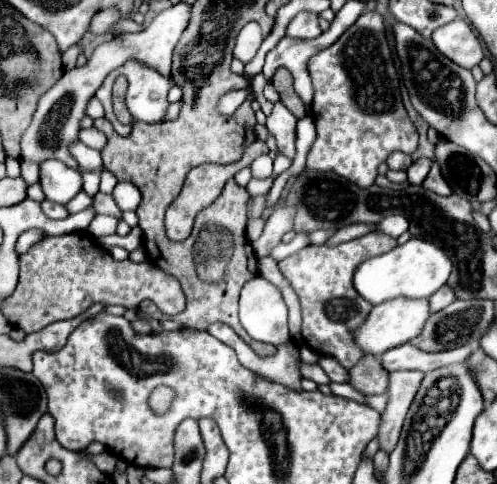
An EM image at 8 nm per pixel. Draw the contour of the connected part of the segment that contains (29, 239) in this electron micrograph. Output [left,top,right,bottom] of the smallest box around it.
[17,230,47,252]

